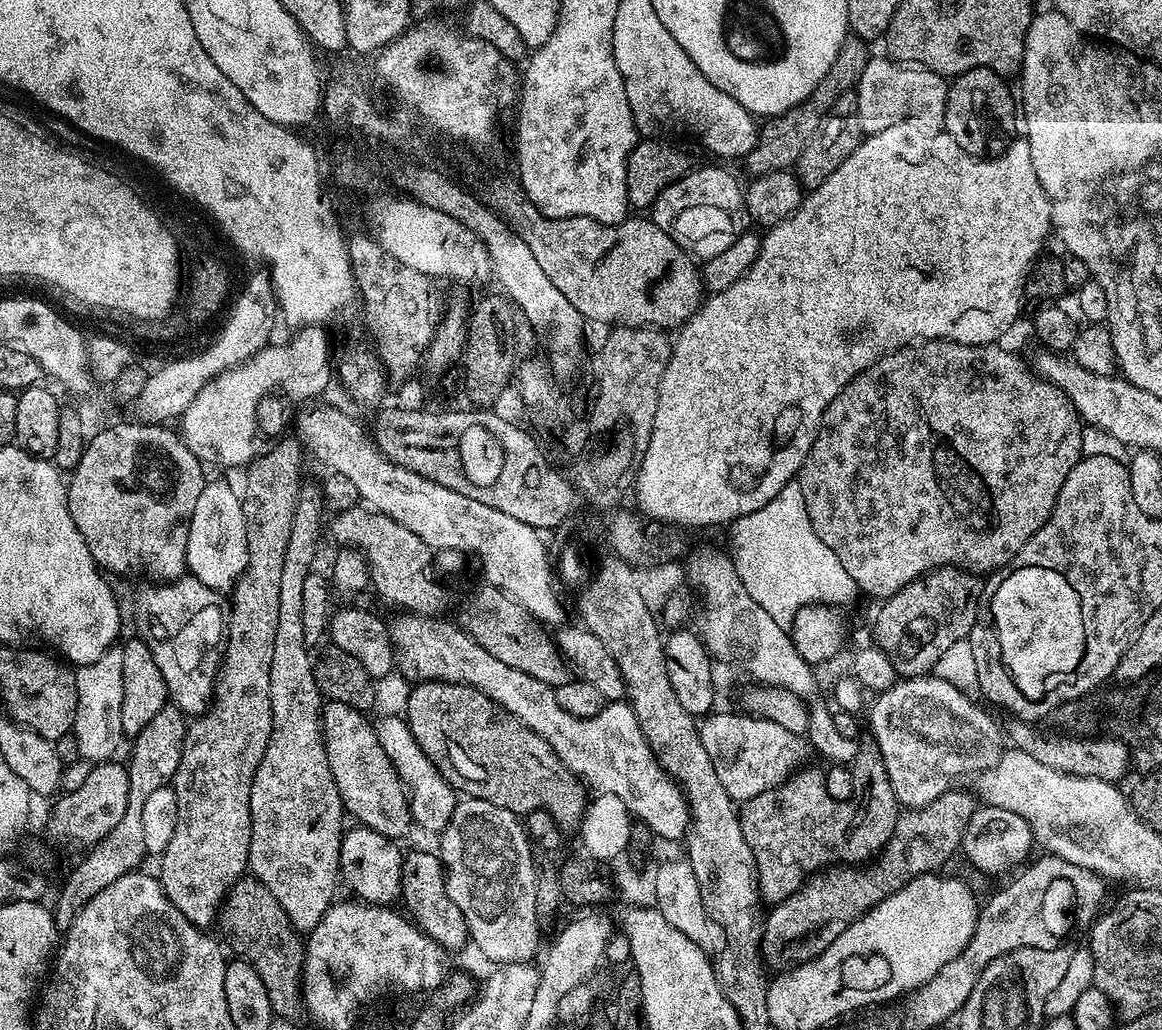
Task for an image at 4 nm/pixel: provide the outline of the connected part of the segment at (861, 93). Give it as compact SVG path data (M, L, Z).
M869 59L866 70L862 70L862 78L854 89L854 115L860 123L861 133L881 132L886 130L886 126L905 122L918 124L929 130L939 129L944 123L949 81L918 64L902 64L899 60L883 59Z

